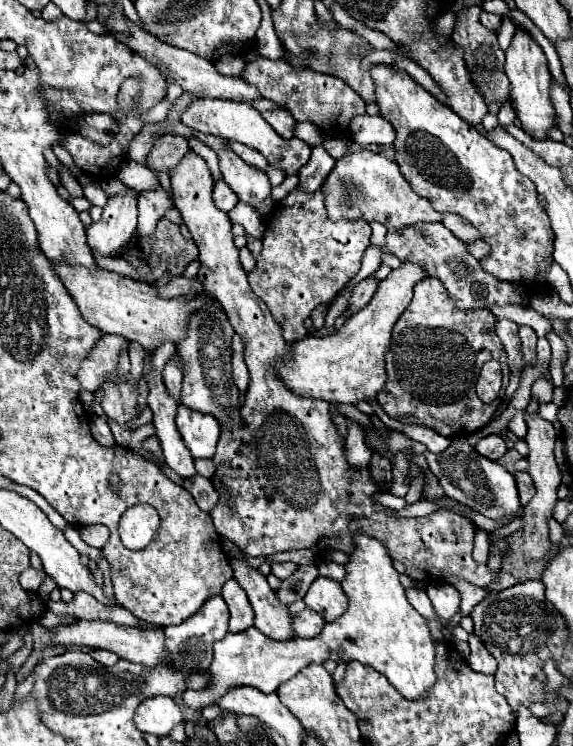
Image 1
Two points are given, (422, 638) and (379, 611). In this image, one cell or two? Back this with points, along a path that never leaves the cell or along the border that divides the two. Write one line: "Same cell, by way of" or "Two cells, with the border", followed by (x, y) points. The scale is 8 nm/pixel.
Same cell, by way of (412, 633)

